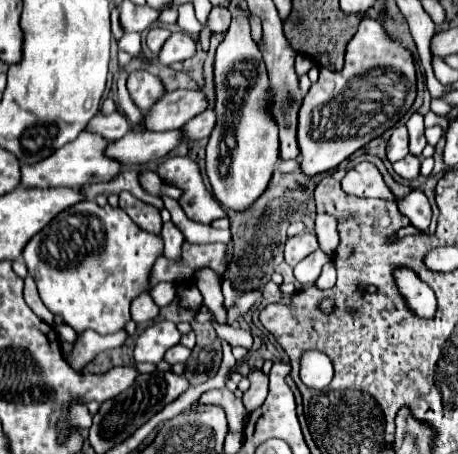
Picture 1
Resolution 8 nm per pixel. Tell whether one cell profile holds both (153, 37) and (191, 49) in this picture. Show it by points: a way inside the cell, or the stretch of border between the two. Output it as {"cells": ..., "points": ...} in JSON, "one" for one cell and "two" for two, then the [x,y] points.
{"cells":"two","points":[[158,54],[161,52],[161,49],[165,46],[167,39],[169,39],[169,37],[172,35],[172,31]]}

